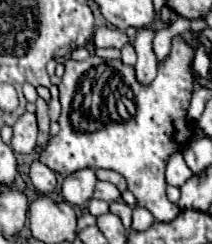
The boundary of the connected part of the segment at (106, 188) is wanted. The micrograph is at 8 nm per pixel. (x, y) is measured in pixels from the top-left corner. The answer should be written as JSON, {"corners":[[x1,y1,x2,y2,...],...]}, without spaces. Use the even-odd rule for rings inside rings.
{"corners":[[98,181,96,183,96,189,94,189,94,195,92,195,94,199,102,199,102,201,108,201,108,203,112,203,112,201,116,201,116,199,120,199,120,191,112,185,112,183,106,183,106,181]]}

